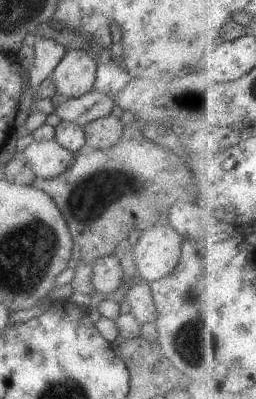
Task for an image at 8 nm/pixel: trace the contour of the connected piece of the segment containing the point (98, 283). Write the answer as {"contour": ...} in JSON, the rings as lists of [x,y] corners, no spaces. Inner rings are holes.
{"contour":[[[113,256],[100,257],[92,266],[92,287],[103,294],[113,294],[124,282],[120,261]]]}

